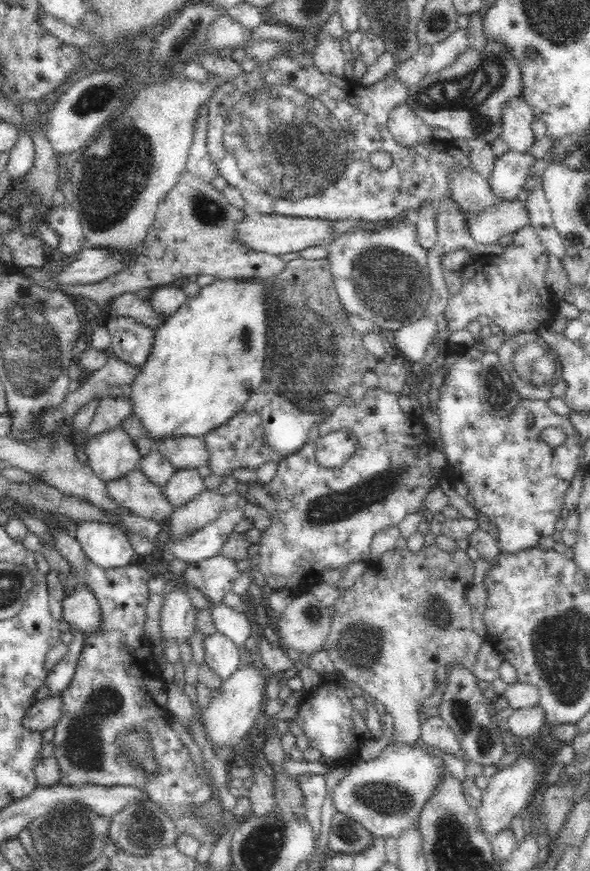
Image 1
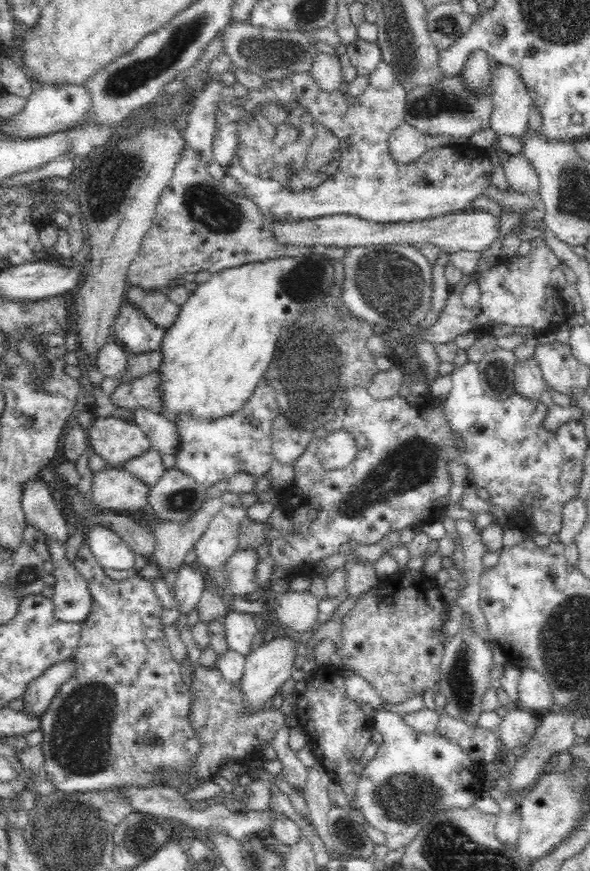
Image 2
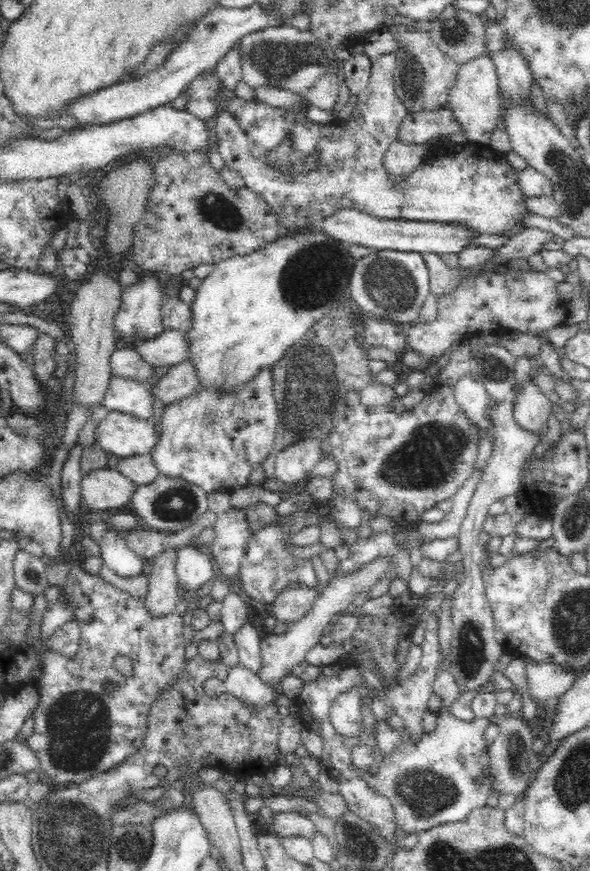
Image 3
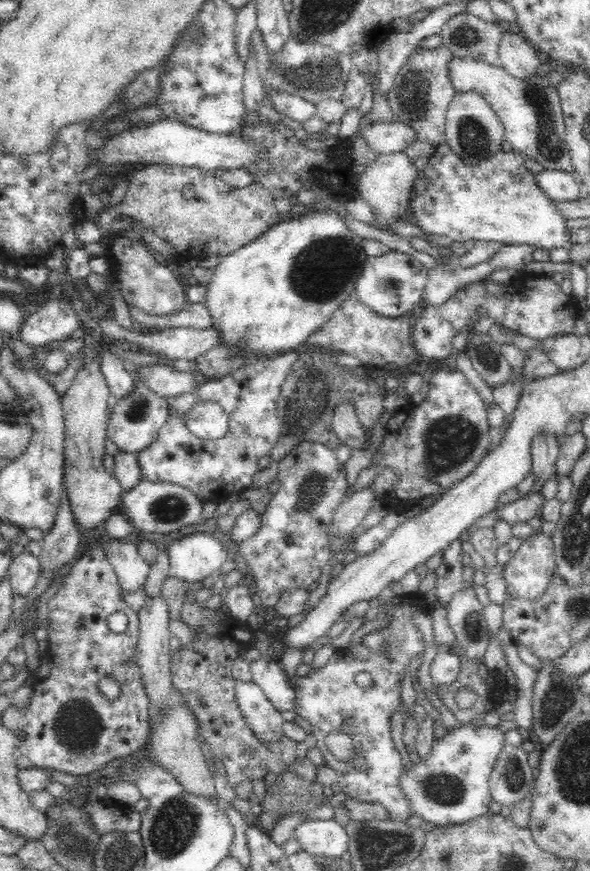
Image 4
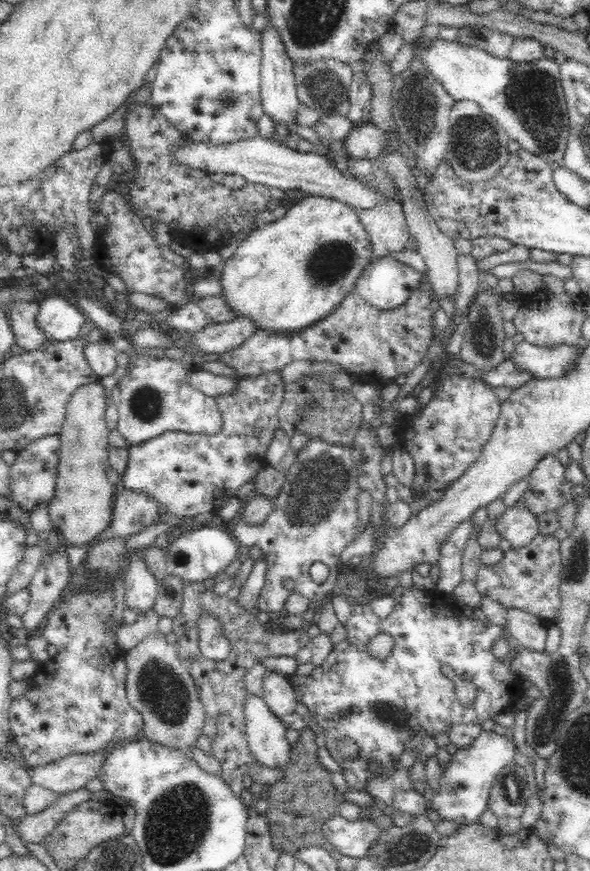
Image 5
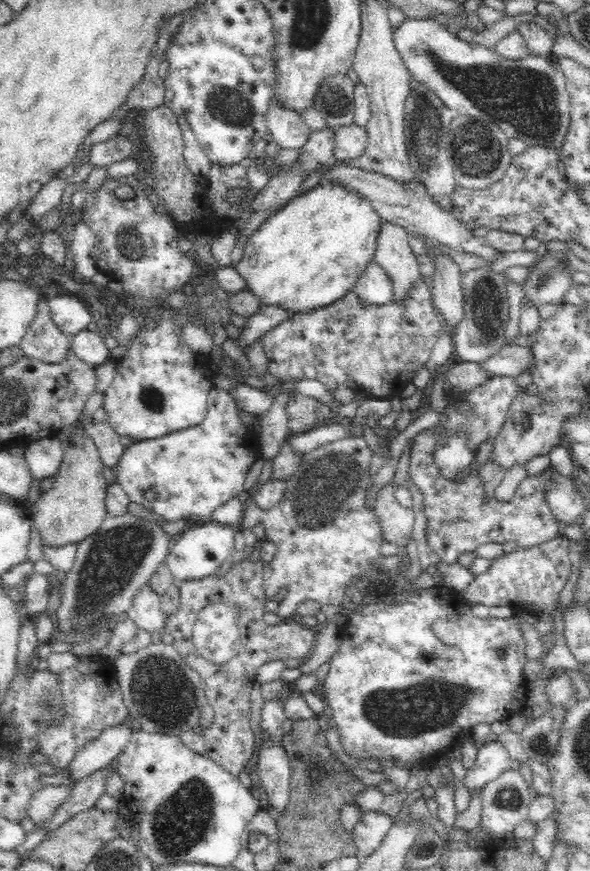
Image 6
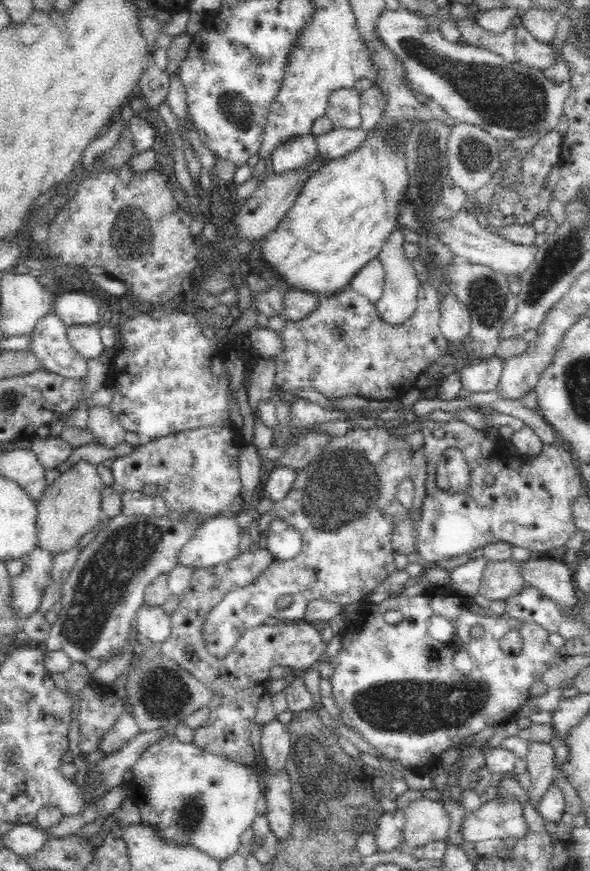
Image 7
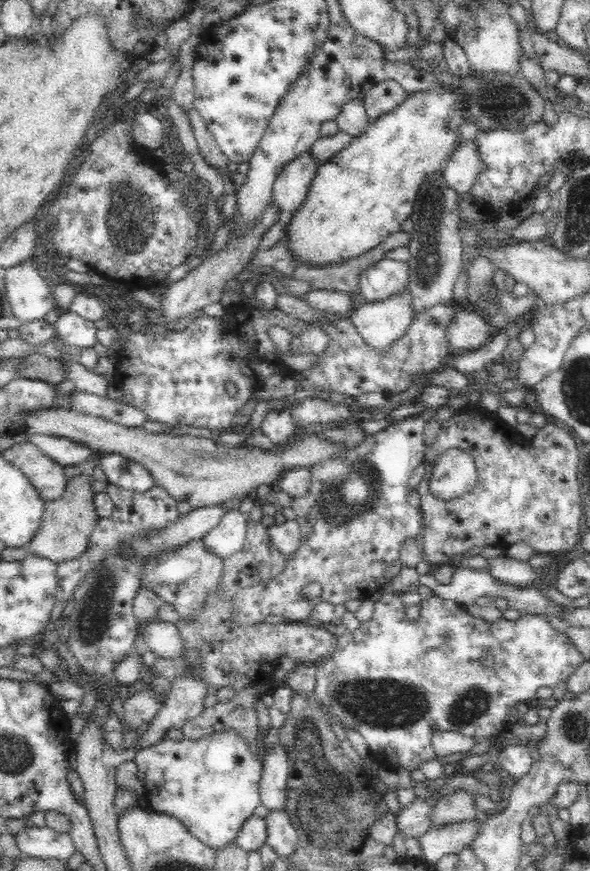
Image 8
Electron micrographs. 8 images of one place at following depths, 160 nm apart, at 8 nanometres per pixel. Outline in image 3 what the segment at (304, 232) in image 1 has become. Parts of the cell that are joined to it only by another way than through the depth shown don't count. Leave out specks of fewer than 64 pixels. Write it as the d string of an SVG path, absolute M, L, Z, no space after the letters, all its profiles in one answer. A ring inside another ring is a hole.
M340 209L321 220L316 226L324 234L344 243L359 244L374 248L376 251L397 250L400 252L419 252L421 255L425 252L435 252L436 254L462 252L462 249L470 244L470 238L477 235L476 231L458 224L381 219L358 209Z

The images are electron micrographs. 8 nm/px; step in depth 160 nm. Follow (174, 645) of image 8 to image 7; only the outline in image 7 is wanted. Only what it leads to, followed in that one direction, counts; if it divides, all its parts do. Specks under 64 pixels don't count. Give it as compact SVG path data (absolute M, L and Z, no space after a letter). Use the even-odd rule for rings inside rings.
M142 606L137 610L134 630L151 640L154 646L162 644L171 633L170 615L162 606Z

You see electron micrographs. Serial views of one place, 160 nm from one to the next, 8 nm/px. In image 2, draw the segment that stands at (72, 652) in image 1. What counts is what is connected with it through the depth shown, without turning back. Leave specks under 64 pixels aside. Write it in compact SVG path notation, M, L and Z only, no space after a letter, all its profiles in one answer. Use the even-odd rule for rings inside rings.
M74 658L63 660L32 680L22 694L23 708L20 711L24 711L28 717L40 717L58 692L58 686L73 670Z

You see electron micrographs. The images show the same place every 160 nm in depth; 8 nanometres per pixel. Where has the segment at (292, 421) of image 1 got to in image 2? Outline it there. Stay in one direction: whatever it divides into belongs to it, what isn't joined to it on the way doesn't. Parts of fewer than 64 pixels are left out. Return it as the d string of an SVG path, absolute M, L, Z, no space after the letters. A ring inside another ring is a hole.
M280 413L272 427L273 459L286 466L293 464L302 456L313 437L313 432L291 426Z

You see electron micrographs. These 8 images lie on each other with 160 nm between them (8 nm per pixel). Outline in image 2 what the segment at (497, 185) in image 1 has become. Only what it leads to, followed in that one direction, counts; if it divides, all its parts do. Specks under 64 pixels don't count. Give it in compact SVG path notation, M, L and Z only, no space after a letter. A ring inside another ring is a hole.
M512 155L501 164L504 168L505 178L508 179L510 189L535 196L540 190L540 181L536 169L524 155Z

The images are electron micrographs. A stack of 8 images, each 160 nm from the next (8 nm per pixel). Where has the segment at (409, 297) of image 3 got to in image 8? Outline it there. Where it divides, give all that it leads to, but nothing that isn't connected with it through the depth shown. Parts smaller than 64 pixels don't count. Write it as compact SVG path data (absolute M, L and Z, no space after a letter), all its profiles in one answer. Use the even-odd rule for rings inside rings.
M383 258L359 276L359 298L371 304L399 295L409 288L409 264Z

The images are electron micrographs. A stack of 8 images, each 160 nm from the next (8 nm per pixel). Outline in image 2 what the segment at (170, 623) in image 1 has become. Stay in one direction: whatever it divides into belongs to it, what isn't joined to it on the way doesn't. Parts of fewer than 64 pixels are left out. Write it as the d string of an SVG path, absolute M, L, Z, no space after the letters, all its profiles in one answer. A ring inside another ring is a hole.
M197 563L183 564L175 571L175 600L181 614L188 614L197 608L203 590L208 586L206 571Z

